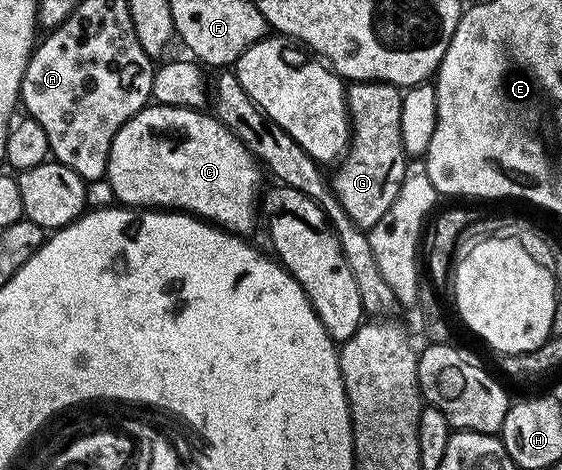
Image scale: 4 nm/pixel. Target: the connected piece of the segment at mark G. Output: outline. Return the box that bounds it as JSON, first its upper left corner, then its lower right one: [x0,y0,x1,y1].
[331,82,407,229]

